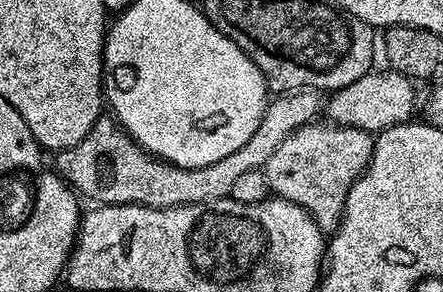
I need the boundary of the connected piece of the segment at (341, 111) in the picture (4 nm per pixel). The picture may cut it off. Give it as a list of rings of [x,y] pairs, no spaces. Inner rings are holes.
[[[392,69],[385,71],[370,70],[368,75],[359,77],[351,85],[332,92],[324,104],[323,111],[328,122],[338,127],[358,127],[370,133],[380,133],[389,127],[410,122],[414,118],[413,110],[418,110],[417,91],[414,80]]]

